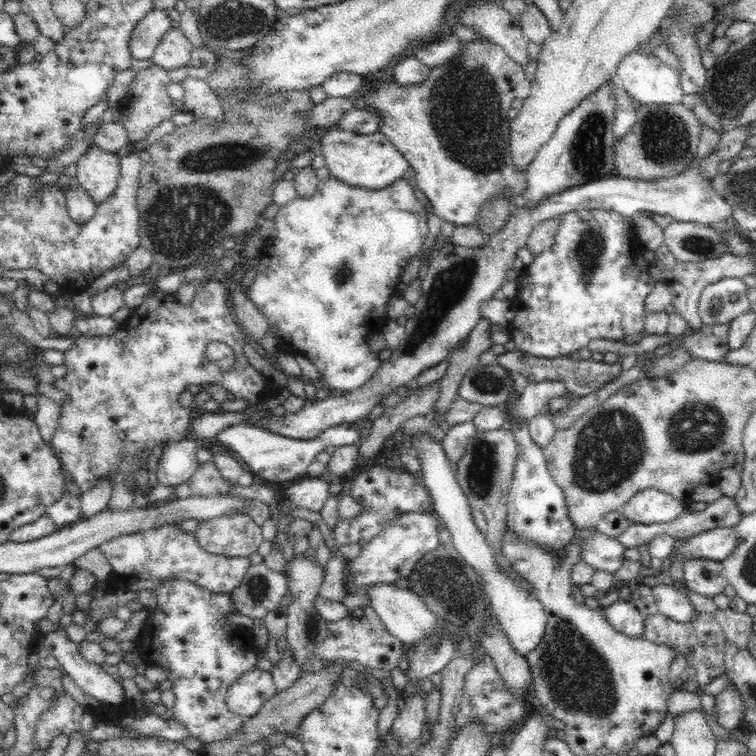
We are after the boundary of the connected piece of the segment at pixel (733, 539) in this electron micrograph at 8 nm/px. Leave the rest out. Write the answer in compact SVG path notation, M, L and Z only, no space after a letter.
M735 526L716 527L690 536L677 558L682 561L682 556L706 557L722 562L736 546L738 531Z

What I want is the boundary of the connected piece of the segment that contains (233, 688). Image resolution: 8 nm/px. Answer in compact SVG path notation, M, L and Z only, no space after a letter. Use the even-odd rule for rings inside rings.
M256 665L229 686L225 703L230 711L245 719L254 716L276 693L272 673Z

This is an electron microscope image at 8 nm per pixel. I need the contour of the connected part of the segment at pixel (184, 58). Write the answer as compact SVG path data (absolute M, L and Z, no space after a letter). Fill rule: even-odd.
M172 28L162 36L160 44L154 50L151 62L162 68L174 70L174 68L188 67L192 61L192 43L184 36L180 28Z

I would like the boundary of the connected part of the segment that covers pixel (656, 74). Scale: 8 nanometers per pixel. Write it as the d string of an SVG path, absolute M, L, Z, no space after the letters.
M629 52L618 63L615 79L625 87L635 103L641 102L642 105L680 104L685 95L676 71L654 53Z

